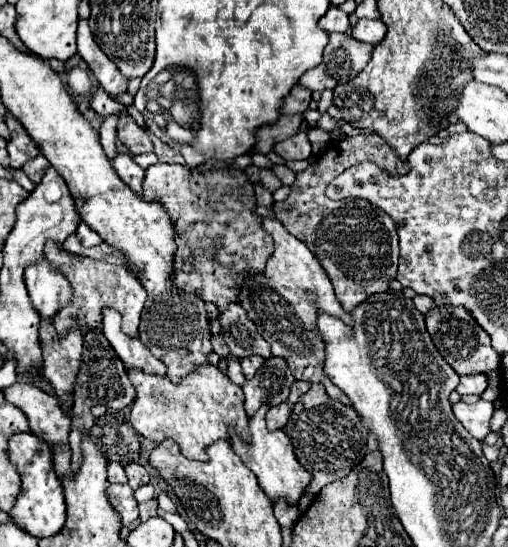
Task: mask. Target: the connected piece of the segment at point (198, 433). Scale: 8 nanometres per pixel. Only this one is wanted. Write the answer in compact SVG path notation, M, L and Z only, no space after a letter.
M211 364L197 366L193 374L183 378L181 384L169 382L165 376L151 376L139 370L127 370L131 384L137 390L131 408L131 426L147 440L165 442L173 440L181 454L191 460L207 462L205 448L217 440L229 440L229 428L237 428L237 436L251 442L249 418L243 408L243 390L235 386L223 372Z

